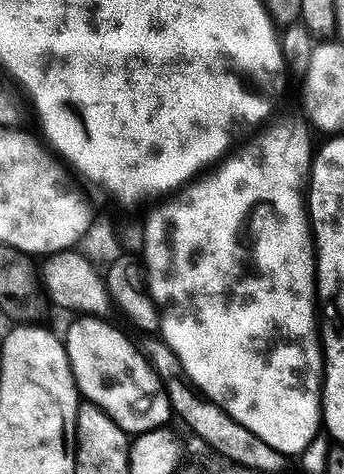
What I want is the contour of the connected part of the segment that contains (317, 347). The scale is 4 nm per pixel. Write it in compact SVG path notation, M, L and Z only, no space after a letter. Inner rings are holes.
M299 118L300 120L277 119L267 122L257 132L259 135L255 139L248 140L242 148L239 146L237 149L231 150L213 169L199 174L193 181L185 184L169 197L163 198L159 202L163 202L159 207L152 208L150 216L146 221L144 220L143 247L140 255L144 260L144 283L160 316L160 337L170 346L172 353L176 353L191 384L207 399L220 405L220 409L224 409L224 413L228 413L237 423L244 425L244 429L256 433L256 437L260 437L260 441L272 445L272 449L284 453L287 457L298 457L301 456L302 450L320 433L320 428L323 426L324 356L320 342L320 315L316 310L314 236L310 230L308 199L304 194L308 187L312 162L311 128L301 118Z

